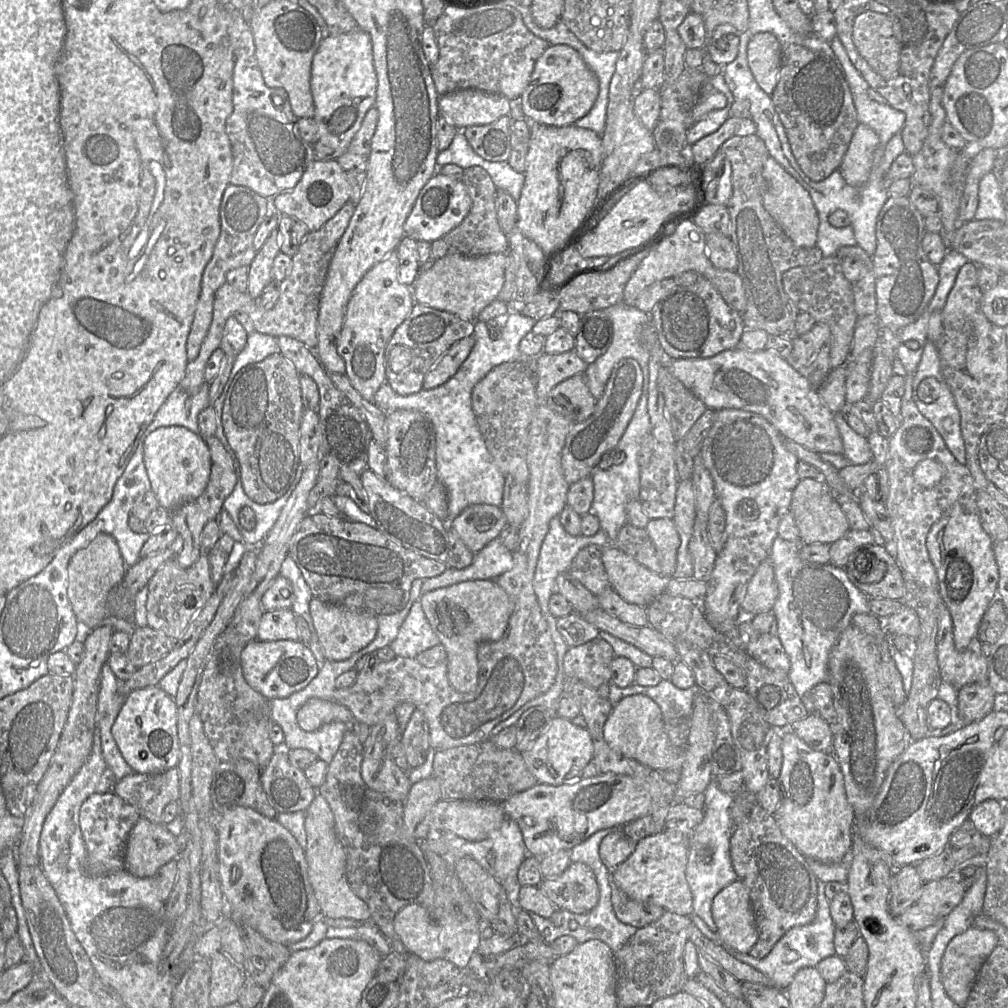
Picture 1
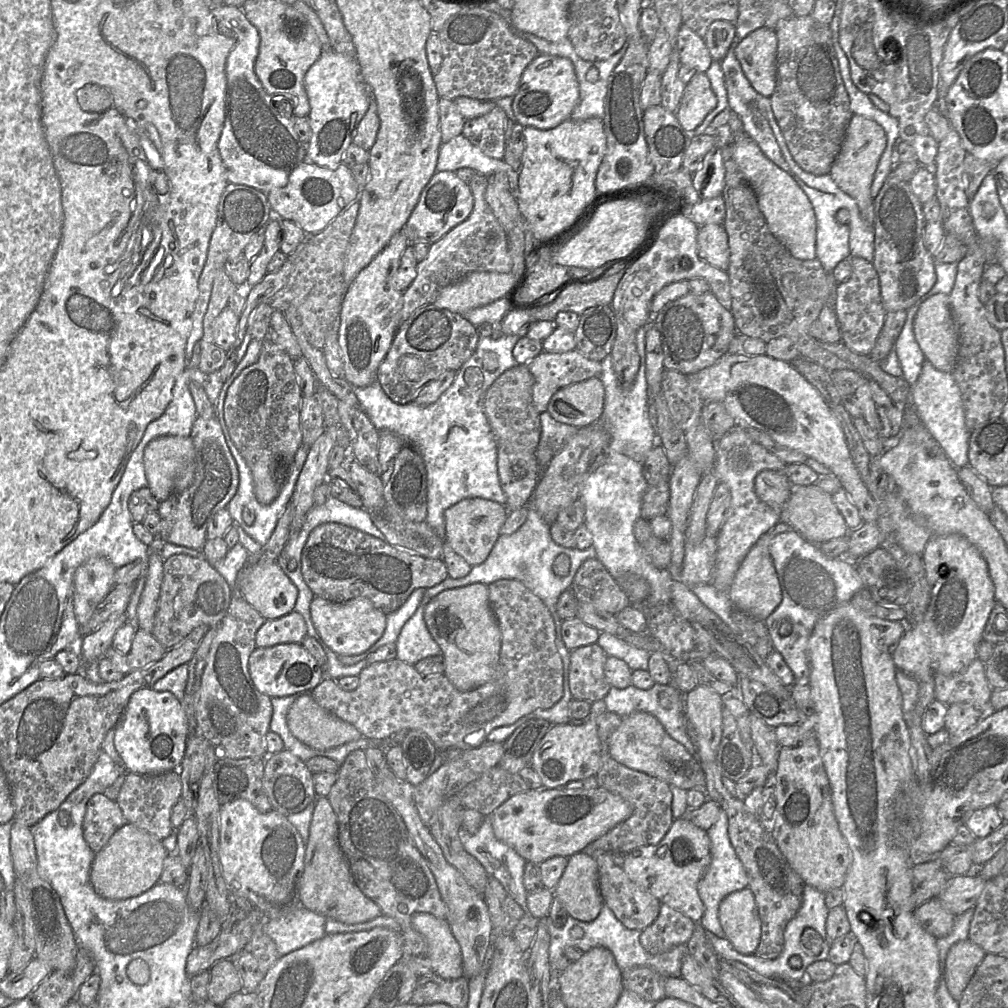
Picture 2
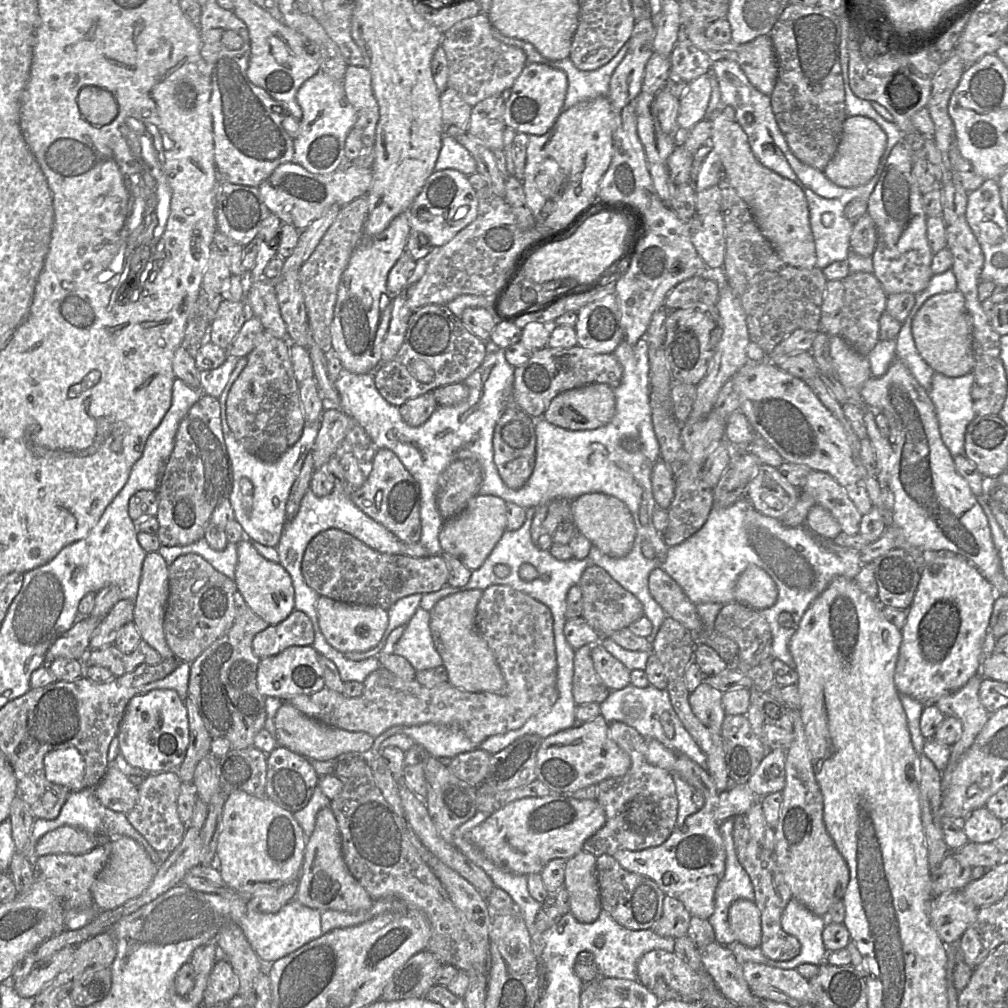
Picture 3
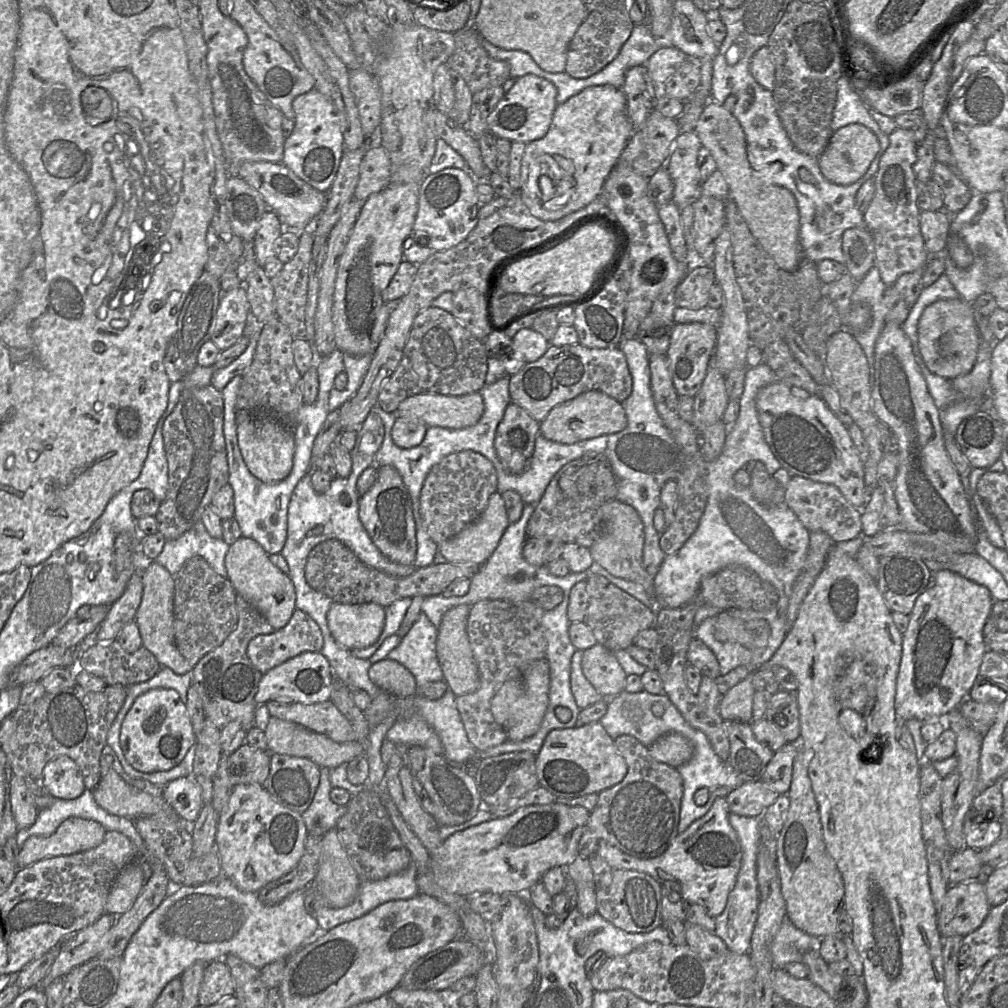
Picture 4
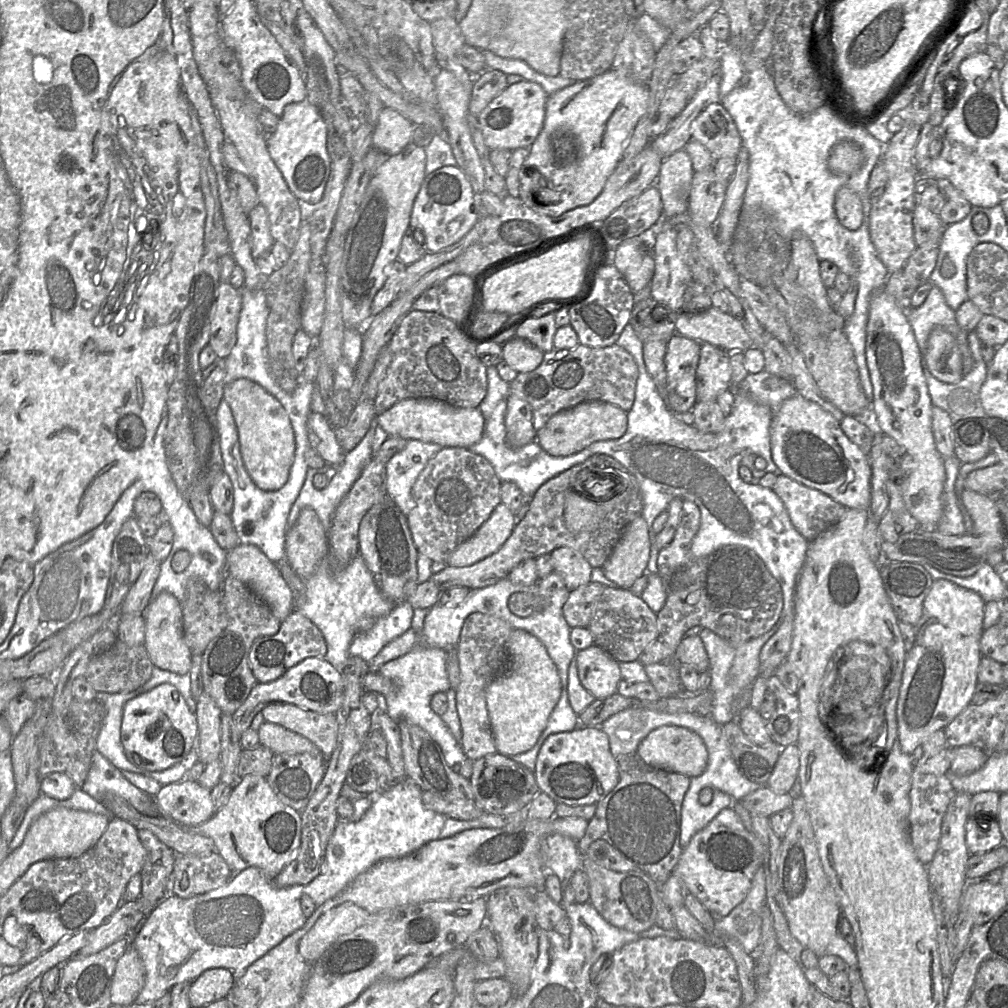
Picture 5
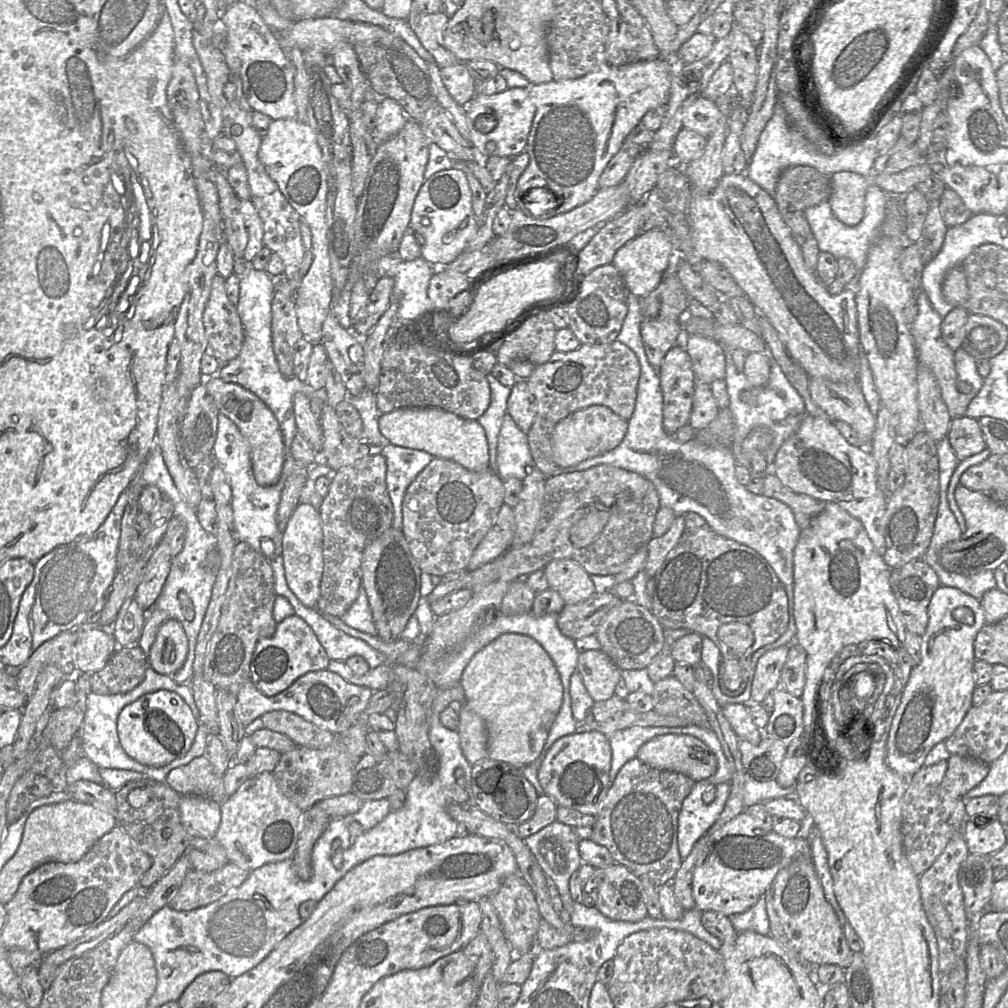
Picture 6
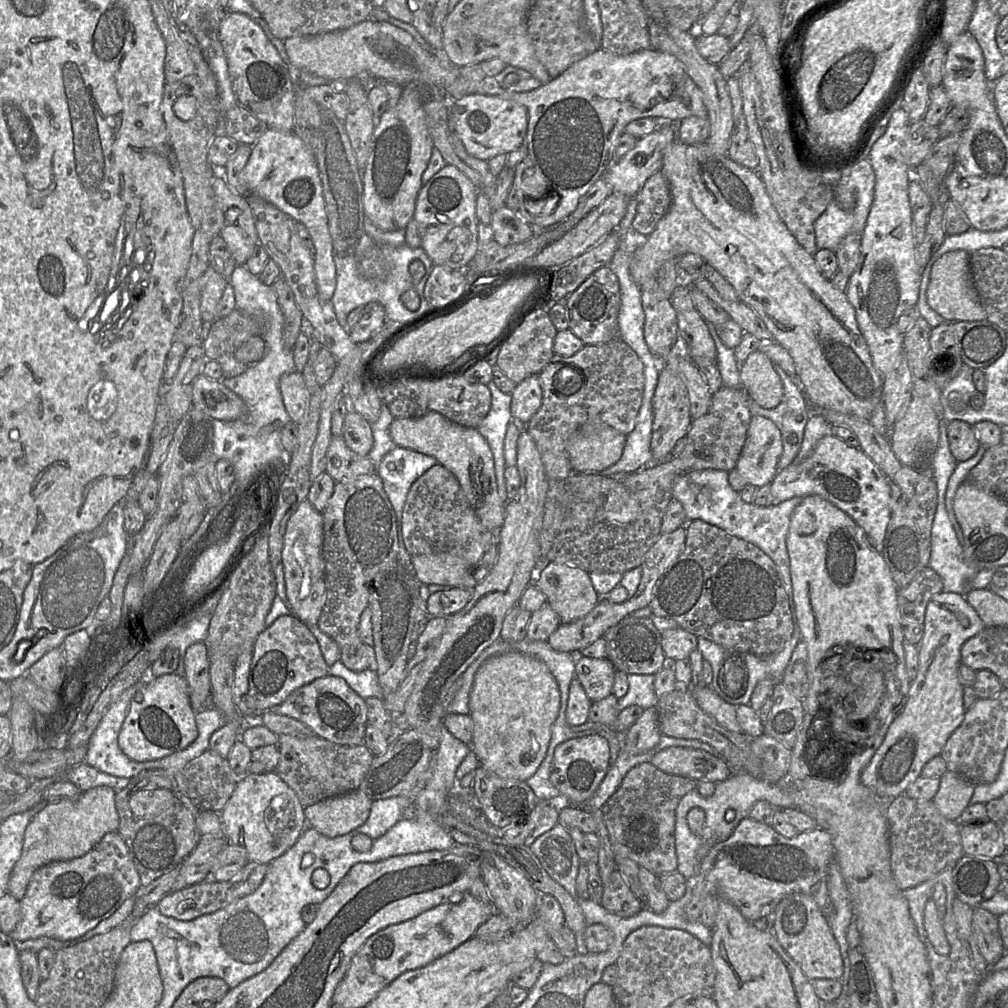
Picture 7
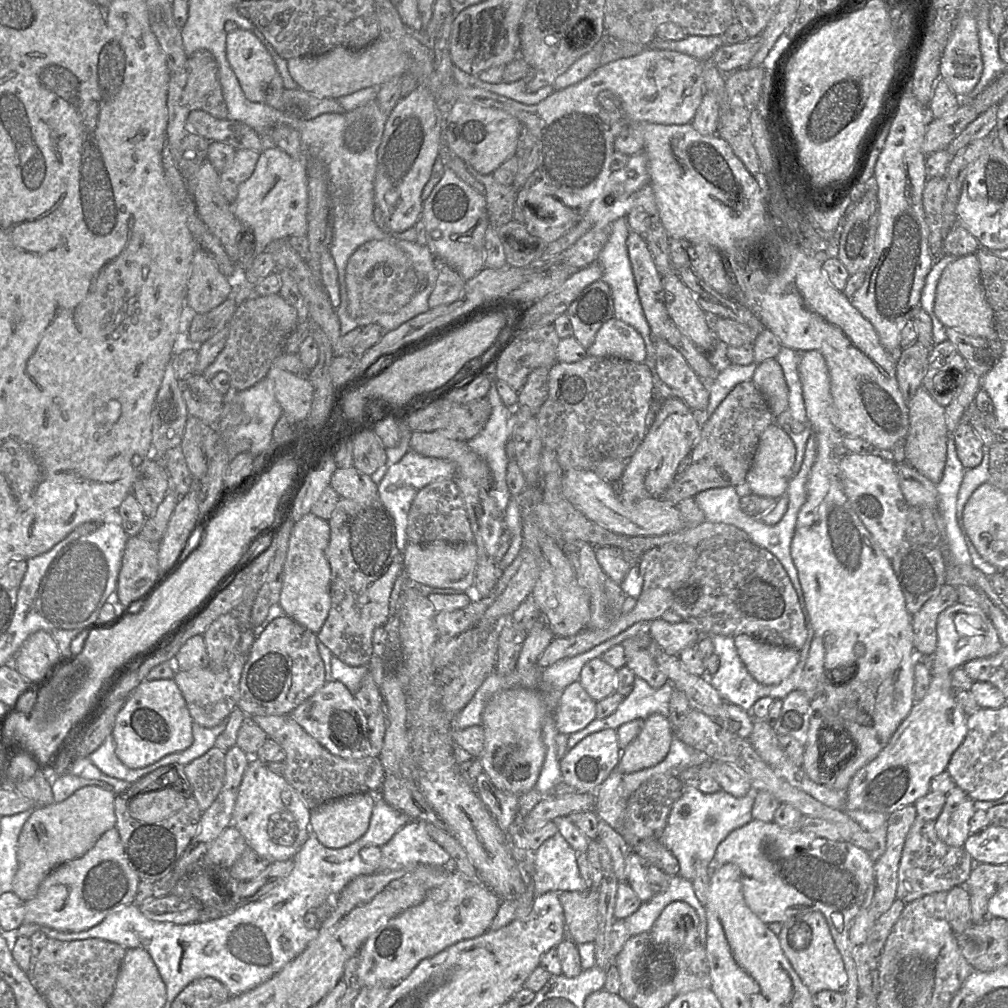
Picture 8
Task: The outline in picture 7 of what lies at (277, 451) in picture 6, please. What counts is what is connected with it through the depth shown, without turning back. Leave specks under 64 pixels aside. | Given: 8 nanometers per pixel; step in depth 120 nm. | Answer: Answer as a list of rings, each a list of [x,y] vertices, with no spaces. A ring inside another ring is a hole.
[[[200,374],[192,389],[192,406],[213,420],[234,421],[246,412],[244,401],[222,382]]]

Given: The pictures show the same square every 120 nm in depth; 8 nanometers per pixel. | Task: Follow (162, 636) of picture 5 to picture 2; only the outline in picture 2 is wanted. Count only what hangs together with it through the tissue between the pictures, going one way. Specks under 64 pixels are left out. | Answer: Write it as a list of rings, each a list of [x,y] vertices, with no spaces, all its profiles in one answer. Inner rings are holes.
[[[150,549],[147,575],[137,607],[137,628],[152,632],[163,579],[163,559],[158,551]]]

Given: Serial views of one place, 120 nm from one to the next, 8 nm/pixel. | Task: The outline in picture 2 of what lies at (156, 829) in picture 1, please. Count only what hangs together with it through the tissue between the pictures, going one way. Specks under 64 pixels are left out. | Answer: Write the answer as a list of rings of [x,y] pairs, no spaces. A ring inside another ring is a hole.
[[[126,823],[95,853],[89,879],[95,892],[110,900],[123,900],[142,894],[160,881],[163,864],[169,853],[162,841],[137,826]]]

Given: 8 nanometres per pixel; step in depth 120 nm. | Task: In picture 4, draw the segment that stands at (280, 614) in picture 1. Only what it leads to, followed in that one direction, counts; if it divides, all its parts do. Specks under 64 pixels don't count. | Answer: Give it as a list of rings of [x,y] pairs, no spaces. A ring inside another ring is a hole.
[[[295,609],[289,622],[271,634],[257,635],[250,640],[247,655],[262,674],[304,652],[320,652],[324,640],[318,624],[306,613]]]

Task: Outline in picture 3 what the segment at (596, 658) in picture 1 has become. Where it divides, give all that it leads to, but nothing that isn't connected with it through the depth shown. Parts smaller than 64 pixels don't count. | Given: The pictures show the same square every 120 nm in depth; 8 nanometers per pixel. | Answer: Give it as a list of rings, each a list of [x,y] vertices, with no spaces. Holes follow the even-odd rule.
[[[584,645],[575,651],[573,697],[576,705],[590,702],[601,704],[611,692],[594,668],[592,646]]]

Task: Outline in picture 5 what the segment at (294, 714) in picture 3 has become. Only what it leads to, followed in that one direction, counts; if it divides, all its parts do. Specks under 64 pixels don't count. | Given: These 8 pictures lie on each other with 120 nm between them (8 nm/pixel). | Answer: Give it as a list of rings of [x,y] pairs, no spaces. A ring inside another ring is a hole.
[[[264,721],[257,731],[260,744],[269,748],[274,754],[320,753],[312,741],[279,724]]]

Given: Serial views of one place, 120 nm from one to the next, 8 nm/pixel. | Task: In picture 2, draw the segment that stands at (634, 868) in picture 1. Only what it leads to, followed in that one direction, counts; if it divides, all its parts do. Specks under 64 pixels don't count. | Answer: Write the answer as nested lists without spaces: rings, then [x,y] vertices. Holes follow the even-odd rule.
[[[681,817],[674,819],[658,844],[642,846],[625,854],[621,858],[621,867],[632,882],[652,894],[661,904],[667,904],[699,923],[705,907],[699,897],[697,885],[710,860],[710,840],[707,831]]]

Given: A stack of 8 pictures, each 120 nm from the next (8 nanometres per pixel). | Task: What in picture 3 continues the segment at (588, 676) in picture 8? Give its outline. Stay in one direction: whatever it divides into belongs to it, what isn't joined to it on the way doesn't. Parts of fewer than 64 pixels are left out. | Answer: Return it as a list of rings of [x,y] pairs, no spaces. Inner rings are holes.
[[[600,642],[592,646],[591,657],[596,672],[611,691],[630,685],[631,671]]]

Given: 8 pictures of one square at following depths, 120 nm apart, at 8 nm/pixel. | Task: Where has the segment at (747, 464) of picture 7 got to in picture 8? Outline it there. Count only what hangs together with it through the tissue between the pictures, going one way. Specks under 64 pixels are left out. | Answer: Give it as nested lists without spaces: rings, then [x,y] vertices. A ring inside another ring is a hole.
[[[776,423],[769,425],[761,434],[752,465],[746,475],[752,493],[760,497],[780,498],[785,494],[792,477],[796,447],[790,436]]]

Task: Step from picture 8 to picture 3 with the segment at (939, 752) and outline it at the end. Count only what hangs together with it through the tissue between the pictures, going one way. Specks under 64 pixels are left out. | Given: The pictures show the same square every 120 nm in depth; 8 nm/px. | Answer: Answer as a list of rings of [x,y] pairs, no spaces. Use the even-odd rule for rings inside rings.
[[[952,554],[928,556],[902,628],[902,642],[894,674],[895,686],[900,695],[908,695],[924,705],[936,703],[940,697],[957,691],[980,673],[984,658],[982,644],[988,631],[996,596],[993,586],[977,567],[964,557]]]

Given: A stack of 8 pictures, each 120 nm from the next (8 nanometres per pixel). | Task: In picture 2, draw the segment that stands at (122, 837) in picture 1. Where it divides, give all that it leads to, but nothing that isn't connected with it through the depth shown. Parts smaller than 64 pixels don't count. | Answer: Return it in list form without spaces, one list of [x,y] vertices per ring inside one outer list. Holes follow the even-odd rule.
[[[102,793],[92,796],[86,805],[83,836],[93,852],[98,853],[111,836],[127,822],[116,801]]]

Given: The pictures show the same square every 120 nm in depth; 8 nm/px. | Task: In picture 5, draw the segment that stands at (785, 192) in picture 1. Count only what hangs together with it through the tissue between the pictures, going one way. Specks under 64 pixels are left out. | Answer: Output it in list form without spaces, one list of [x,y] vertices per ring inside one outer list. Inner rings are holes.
[[[719,103],[707,106],[690,127],[691,138],[703,144],[715,159],[737,158],[742,139],[728,111]]]

